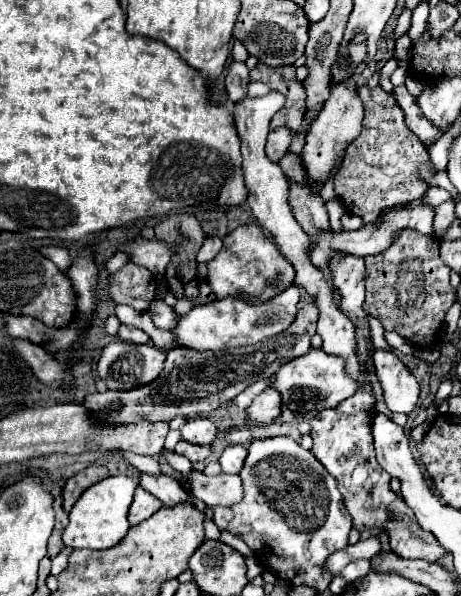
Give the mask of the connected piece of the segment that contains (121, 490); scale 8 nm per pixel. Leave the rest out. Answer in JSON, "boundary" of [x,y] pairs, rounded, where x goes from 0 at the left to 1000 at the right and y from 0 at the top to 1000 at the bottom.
{"boundary":[[[260,797],[260,800],[230,800],[200,817],[191,817],[174,837],[161,844],[152,857],[152,878],[139,888],[134,908],[148,918],[161,921],[234,921],[247,918],[278,891],[278,851],[286,844],[286,831],[295,824],[299,810],[286,800]]]}

